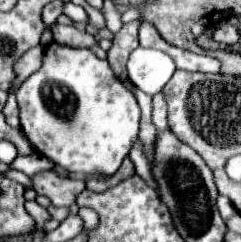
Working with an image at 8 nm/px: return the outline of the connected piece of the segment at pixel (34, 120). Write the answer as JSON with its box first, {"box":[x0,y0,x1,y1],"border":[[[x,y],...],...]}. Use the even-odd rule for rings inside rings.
{"box":[17,41,141,175],"border":[[[55,41],[49,43],[43,53],[43,65],[19,87],[17,103],[21,129],[31,145],[55,165],[61,165],[71,173],[113,175],[121,167],[121,161],[129,155],[139,135],[141,109],[133,93],[129,93],[115,73],[111,73],[109,63],[95,57],[89,49],[75,49]]]}

